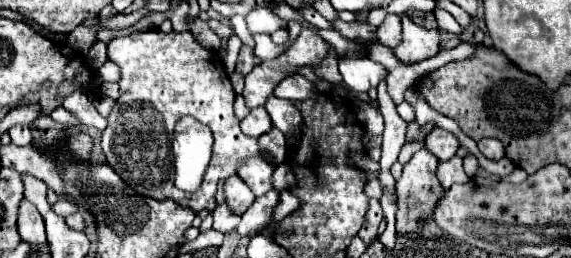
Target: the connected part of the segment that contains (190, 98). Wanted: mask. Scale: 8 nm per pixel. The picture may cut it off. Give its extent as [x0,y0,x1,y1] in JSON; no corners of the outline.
[102,28,268,214]

